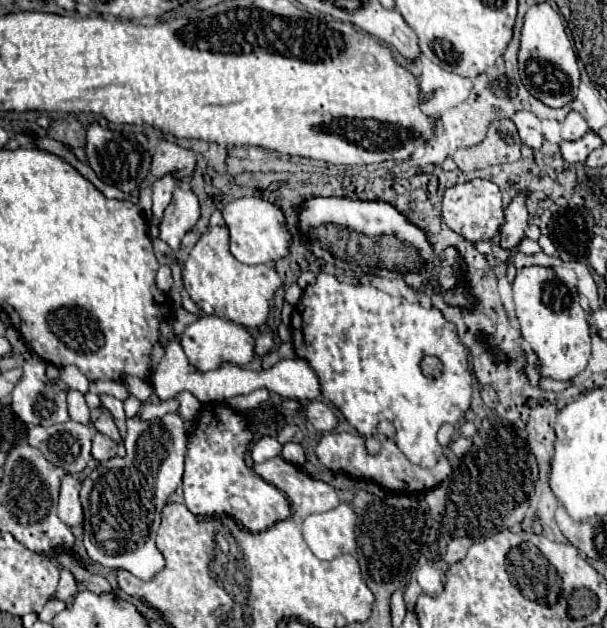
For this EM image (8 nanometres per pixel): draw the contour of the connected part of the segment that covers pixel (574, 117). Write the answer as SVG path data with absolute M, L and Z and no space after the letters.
M570 112L562 122L562 140L580 140L588 130L586 120L578 112Z

